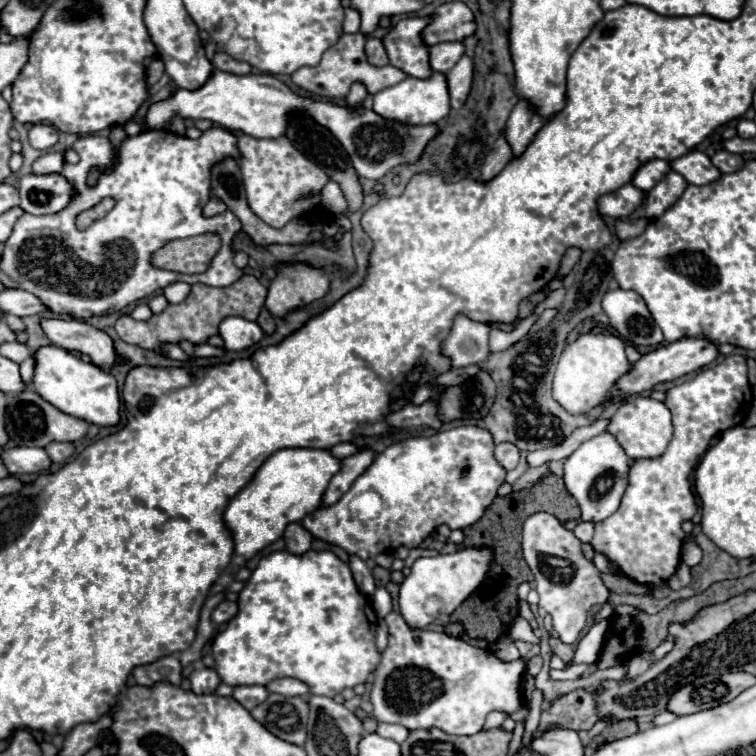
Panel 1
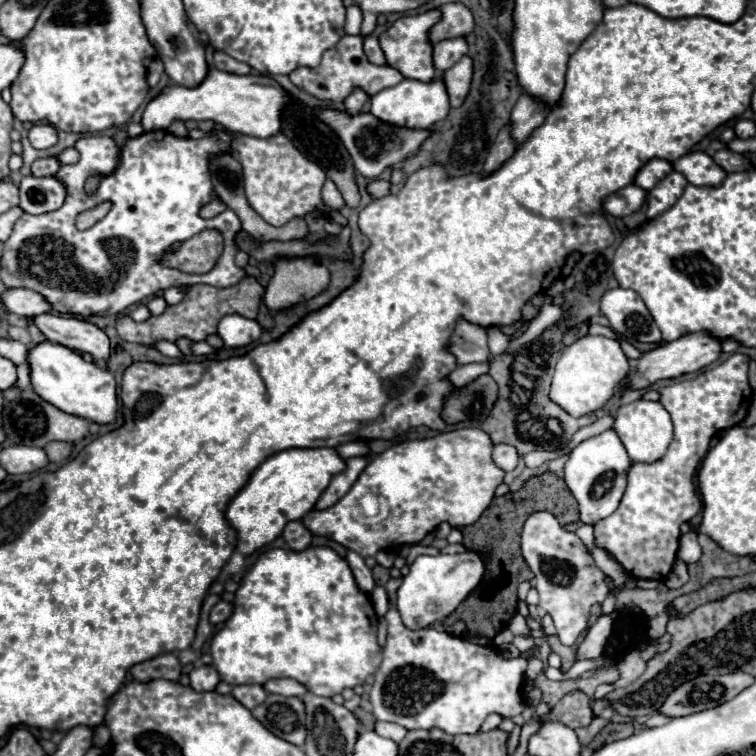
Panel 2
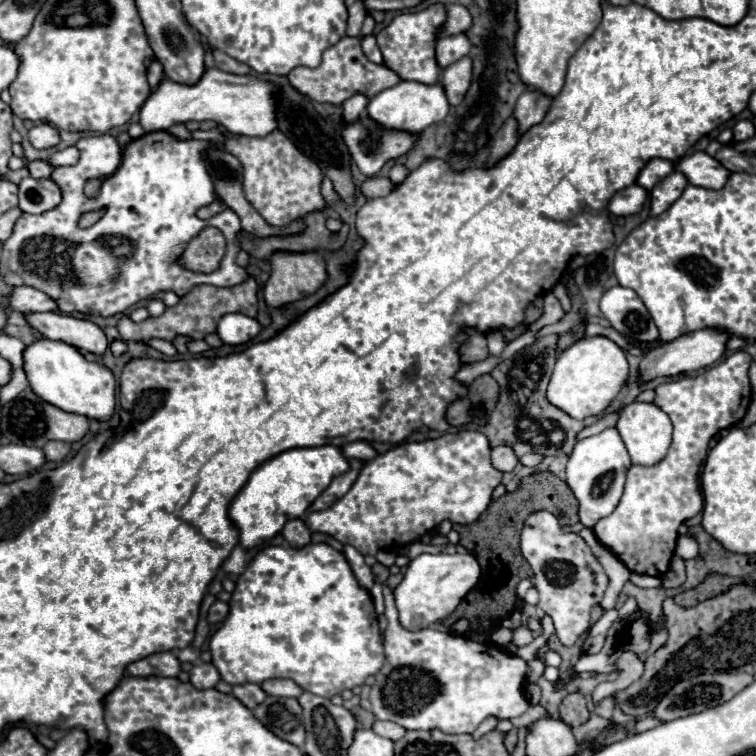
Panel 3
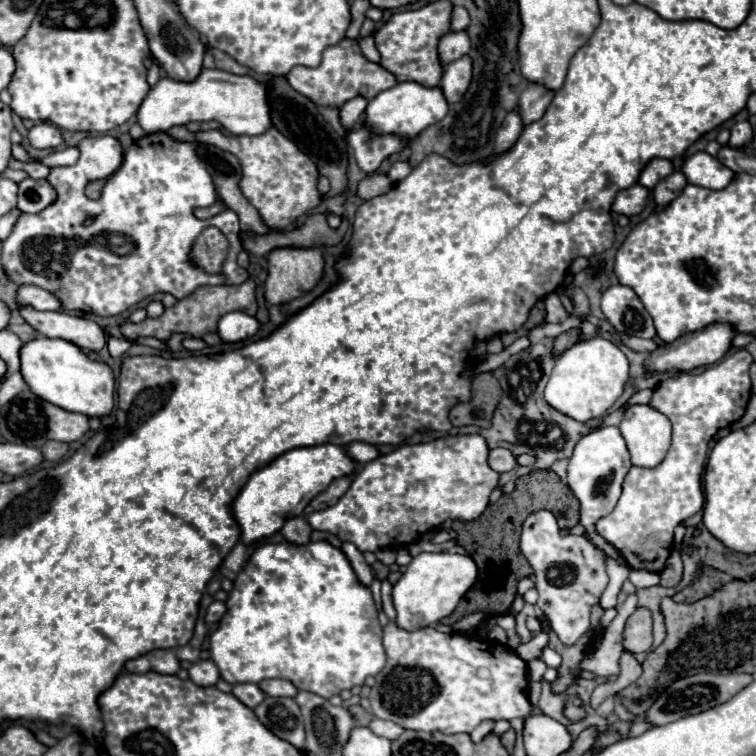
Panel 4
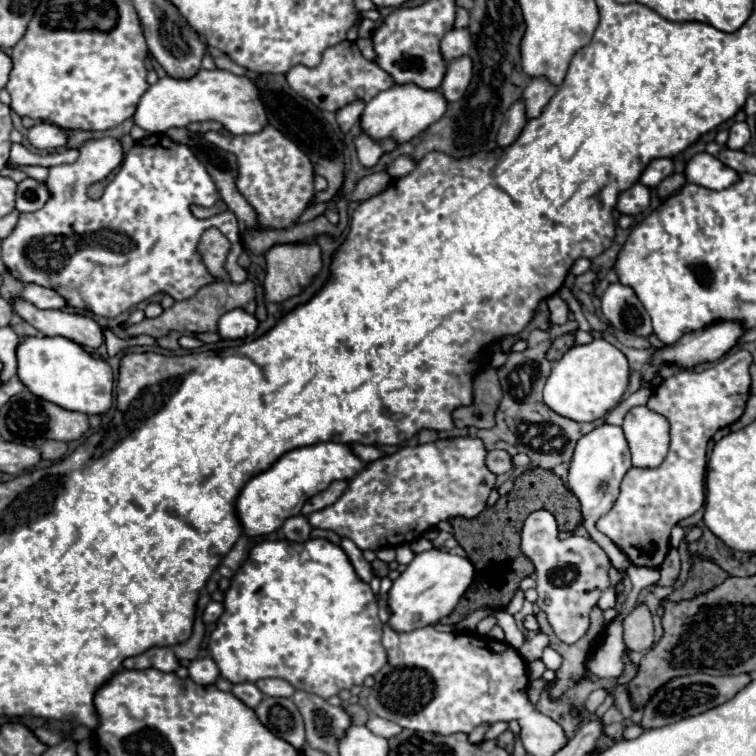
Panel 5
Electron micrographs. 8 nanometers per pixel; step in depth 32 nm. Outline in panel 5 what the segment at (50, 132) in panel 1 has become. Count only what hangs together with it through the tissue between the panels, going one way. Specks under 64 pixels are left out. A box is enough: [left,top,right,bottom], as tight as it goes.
[28,122,66,150]

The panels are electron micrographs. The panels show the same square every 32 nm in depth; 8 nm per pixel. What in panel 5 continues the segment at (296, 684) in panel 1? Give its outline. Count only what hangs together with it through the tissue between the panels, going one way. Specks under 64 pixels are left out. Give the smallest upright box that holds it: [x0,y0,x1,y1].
[256,678,296,696]

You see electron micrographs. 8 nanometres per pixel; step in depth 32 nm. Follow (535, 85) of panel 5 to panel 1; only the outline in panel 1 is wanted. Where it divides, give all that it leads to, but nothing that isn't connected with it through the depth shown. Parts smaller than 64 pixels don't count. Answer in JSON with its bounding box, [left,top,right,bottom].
[504,100,544,158]

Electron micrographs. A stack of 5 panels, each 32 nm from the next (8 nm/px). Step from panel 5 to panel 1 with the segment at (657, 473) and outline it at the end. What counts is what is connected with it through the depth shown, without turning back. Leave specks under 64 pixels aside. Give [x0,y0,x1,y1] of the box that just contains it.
[590,354,752,590]

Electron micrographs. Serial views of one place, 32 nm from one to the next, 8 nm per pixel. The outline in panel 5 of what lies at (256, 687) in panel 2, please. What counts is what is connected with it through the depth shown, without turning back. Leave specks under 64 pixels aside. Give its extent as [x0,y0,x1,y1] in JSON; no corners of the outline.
[232,684,264,708]

